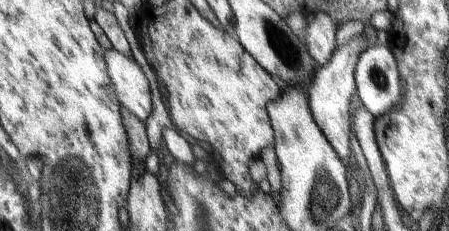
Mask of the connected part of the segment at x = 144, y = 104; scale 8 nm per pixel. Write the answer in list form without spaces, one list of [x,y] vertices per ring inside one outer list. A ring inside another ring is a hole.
[[[115,48],[104,50],[104,60],[120,105],[146,124],[153,105],[145,72],[135,59],[119,53]]]

